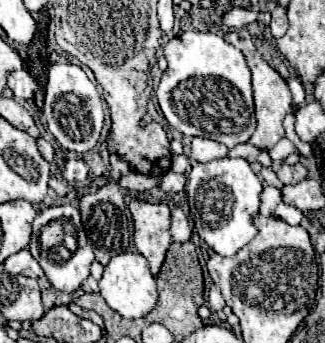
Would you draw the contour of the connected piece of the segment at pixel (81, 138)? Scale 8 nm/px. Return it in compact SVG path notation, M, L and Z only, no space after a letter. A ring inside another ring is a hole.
M51 64L49 80L45 86L43 114L47 118L47 130L53 134L61 148L83 154L89 152L99 142L99 134L103 128L101 96L81 66Z

